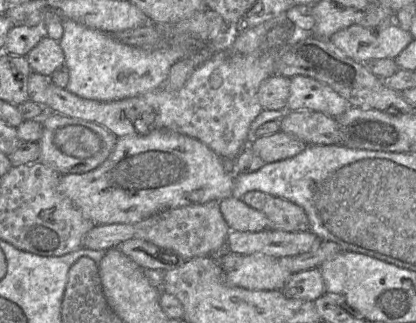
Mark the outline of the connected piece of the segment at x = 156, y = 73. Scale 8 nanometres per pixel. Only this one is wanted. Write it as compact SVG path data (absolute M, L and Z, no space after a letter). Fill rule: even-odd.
M62 20L63 37L59 41L64 56L65 66L69 70L67 91L88 100L110 102L135 97L162 86L167 79L171 66L188 56L182 48L168 47L135 47L122 44L110 35L99 30L88 28L72 20Z

